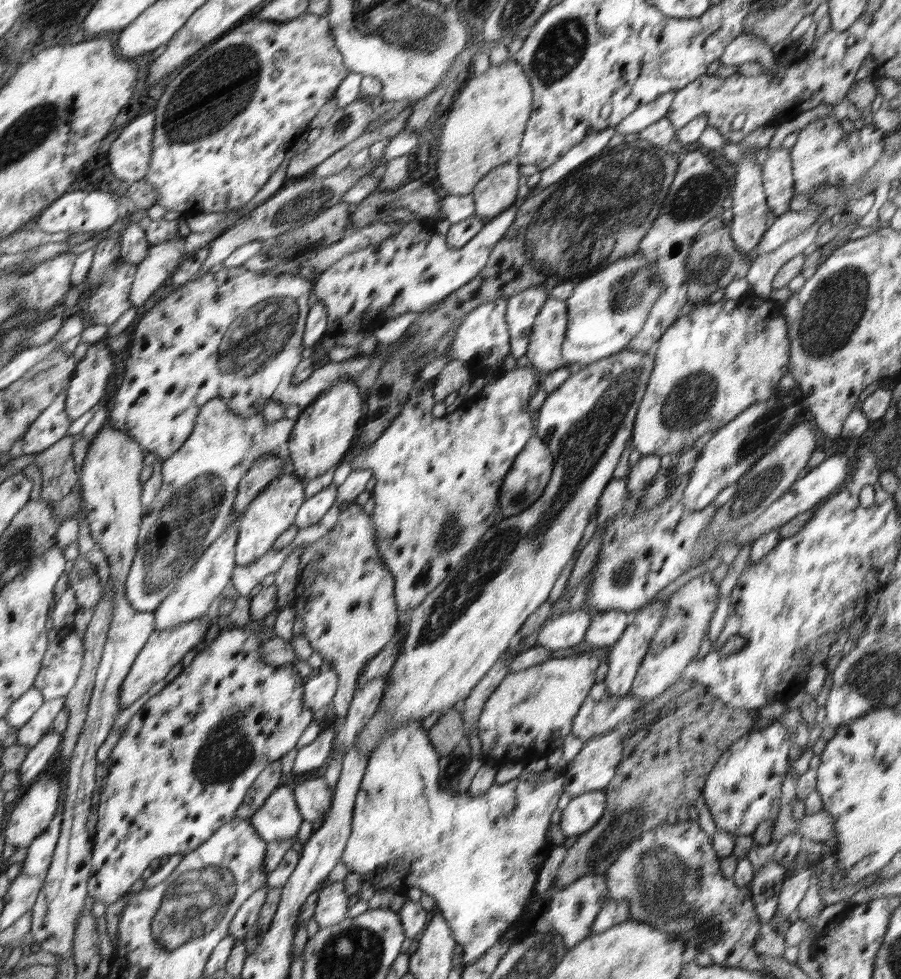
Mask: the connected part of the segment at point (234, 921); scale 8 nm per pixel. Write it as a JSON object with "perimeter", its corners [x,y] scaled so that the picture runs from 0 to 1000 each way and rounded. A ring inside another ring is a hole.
{"perimeter":[[[293,904],[291,907],[284,908],[262,931],[256,938],[252,955],[260,960],[270,958],[276,951],[276,948],[284,942],[289,928],[296,916],[299,907]]]}

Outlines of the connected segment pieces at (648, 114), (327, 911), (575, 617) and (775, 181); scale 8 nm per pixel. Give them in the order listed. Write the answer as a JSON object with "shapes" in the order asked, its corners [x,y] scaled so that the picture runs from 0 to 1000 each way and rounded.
{"shapes":[[[[744,92],[734,97],[724,105],[714,106],[706,113],[690,123],[683,129],[685,137],[699,137],[701,135],[710,135],[714,131],[721,129],[726,124],[739,120],[739,115],[744,112],[744,106],[749,99],[749,94],[752,92]]],[[[380,900],[353,905],[352,916],[347,937],[355,947],[375,944],[385,938],[387,915]]],[[[650,624],[622,627],[619,631],[610,634],[602,641],[595,660],[606,661],[614,665],[644,658],[649,654],[658,630],[658,626]]],[[[869,149],[856,154],[845,177],[851,211],[858,224],[877,215],[881,185],[877,154]]]]}

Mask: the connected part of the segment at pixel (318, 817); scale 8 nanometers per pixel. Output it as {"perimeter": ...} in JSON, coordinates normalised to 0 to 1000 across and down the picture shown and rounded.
{"perimeter":[[[360,794],[339,796],[337,799],[326,803],[325,809],[337,837],[354,842],[367,826],[371,809],[365,806]]]}

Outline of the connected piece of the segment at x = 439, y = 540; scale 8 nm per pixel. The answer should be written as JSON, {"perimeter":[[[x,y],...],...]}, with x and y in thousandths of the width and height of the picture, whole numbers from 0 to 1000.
{"perimeter":[[[587,373],[573,375],[573,378],[562,379],[556,385],[541,391],[503,422],[481,426],[483,389],[463,389],[435,433],[417,453],[407,456],[388,471],[392,480],[412,478],[417,488],[412,502],[416,511],[412,530],[415,531],[423,568],[438,590],[441,623],[444,627],[466,619],[547,537],[548,528],[556,523],[553,506],[558,490],[575,463],[590,448],[590,425],[586,421],[586,411],[593,390],[595,382]]]}

